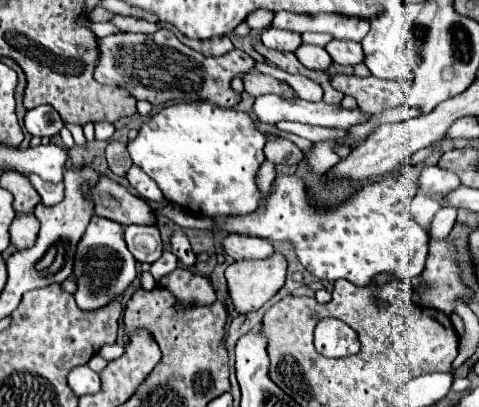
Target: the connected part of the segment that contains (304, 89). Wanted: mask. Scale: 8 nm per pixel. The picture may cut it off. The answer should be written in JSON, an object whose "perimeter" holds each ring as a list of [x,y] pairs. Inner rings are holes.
{"perimeter":[[[266,64],[266,68],[256,68],[256,70],[264,72],[268,76],[274,76],[274,78],[286,82],[286,84],[290,84],[294,88],[294,92],[298,94],[298,98],[302,98],[302,100],[310,100],[310,102],[322,100],[322,88],[320,88],[320,84],[316,84],[316,82],[304,78],[304,76],[292,76],[292,74],[280,70],[276,66],[270,66],[270,64]]]}

